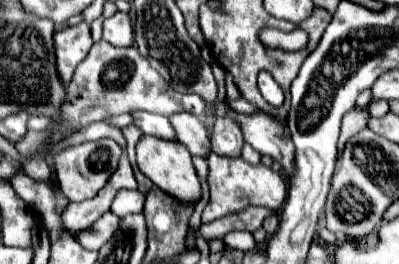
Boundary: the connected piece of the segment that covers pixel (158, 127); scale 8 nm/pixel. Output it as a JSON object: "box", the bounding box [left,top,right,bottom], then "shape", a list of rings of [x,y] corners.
{"box":[132,111,176,141],"shape":[[[134,111],[132,117],[134,117],[134,125],[140,127],[140,131],[144,135],[156,135],[156,137],[162,137],[162,139],[172,139],[172,141],[176,139],[168,117],[148,113],[148,111]]]}

